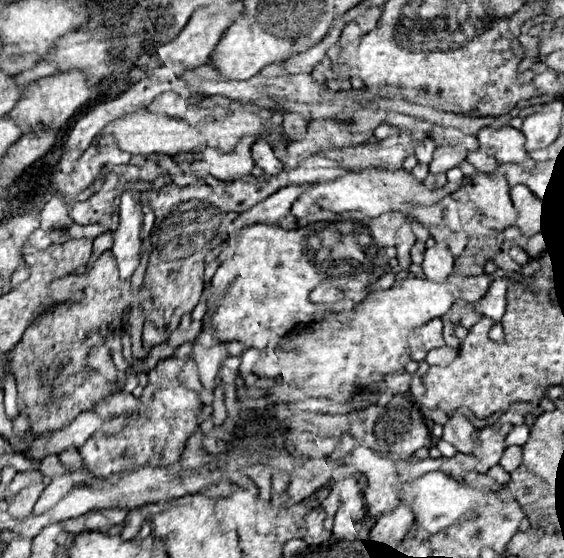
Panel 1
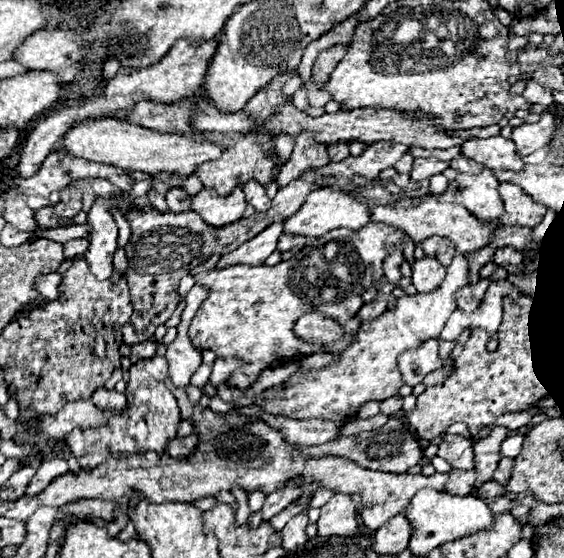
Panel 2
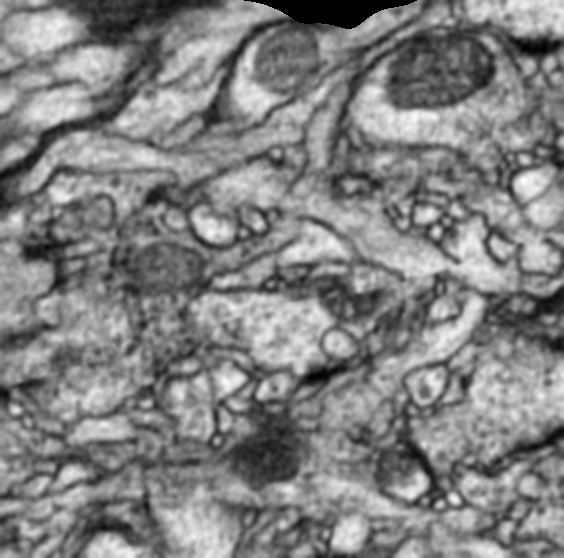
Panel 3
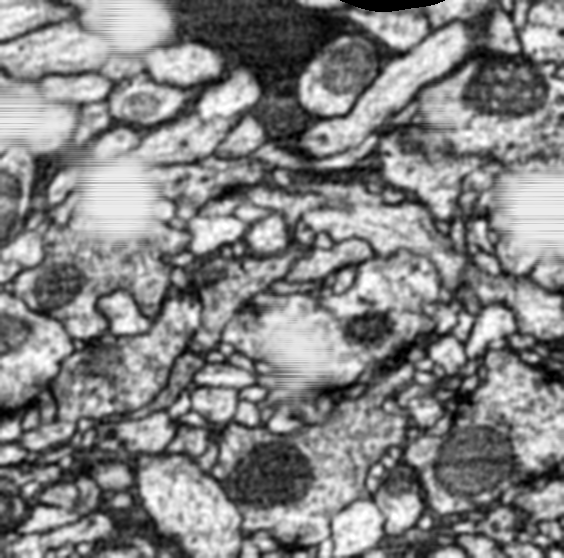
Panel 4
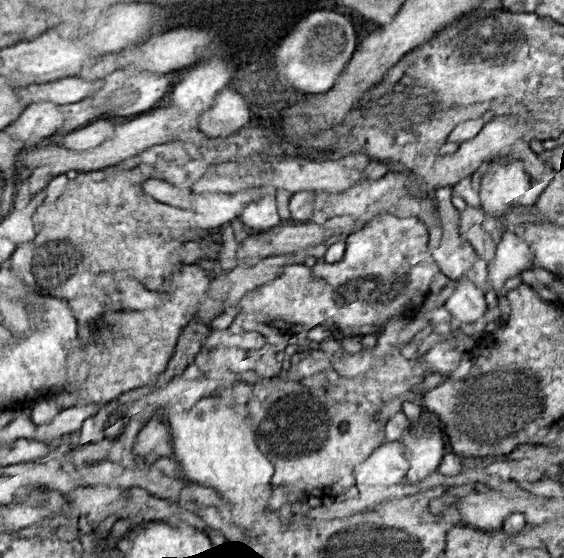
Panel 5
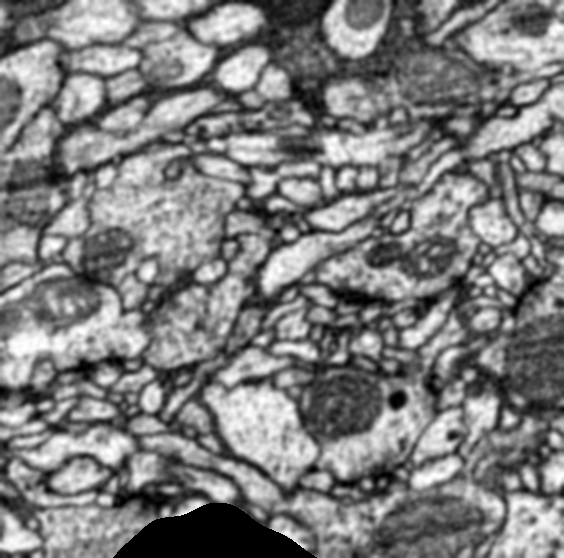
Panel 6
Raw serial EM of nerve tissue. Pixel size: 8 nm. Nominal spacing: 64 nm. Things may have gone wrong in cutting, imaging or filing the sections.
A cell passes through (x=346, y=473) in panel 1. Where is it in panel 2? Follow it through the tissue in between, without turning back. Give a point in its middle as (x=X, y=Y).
(x=321, y=497)

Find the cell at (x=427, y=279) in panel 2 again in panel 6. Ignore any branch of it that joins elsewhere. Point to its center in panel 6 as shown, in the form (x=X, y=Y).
(x=507, y=271)

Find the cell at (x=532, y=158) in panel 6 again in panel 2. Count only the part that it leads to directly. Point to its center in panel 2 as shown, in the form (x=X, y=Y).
(x=426, y=167)

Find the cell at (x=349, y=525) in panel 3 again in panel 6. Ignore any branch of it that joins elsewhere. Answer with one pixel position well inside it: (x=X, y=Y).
(x=445, y=435)

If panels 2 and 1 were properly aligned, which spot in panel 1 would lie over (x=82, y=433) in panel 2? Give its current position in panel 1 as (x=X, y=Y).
(x=95, y=444)

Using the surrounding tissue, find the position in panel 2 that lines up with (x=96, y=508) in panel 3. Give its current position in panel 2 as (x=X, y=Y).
(x=79, y=502)

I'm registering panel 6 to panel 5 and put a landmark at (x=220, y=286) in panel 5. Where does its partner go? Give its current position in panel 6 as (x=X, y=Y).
(x=281, y=258)

